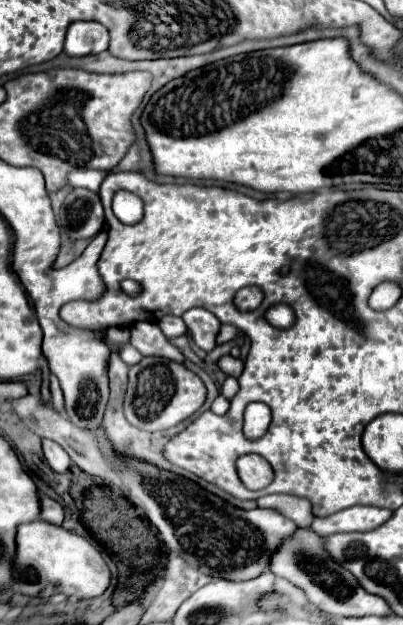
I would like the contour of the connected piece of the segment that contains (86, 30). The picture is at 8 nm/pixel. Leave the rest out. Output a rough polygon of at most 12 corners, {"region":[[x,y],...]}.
{"region":[[98,22],[68,28],[68,56],[100,54],[108,48],[108,30]]}

